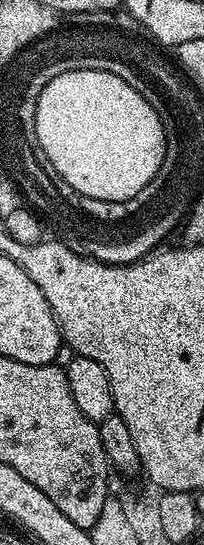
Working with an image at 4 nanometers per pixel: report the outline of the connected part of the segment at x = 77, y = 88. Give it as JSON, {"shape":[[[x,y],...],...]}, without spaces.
{"shape":[[[100,70],[68,71],[46,84],[38,96],[36,135],[41,156],[43,153],[55,170],[50,169],[80,195],[101,201],[127,201],[136,191],[148,187],[152,175],[160,171],[166,150],[164,127],[157,111],[124,79]]]}

